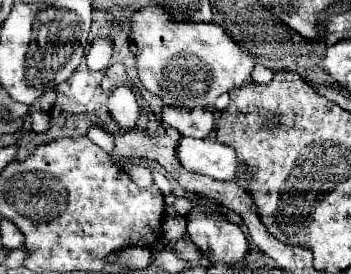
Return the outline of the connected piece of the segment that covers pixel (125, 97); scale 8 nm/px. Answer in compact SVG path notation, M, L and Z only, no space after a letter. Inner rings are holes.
M117 87L109 97L109 113L121 125L121 129L131 129L137 125L139 103L129 87Z

